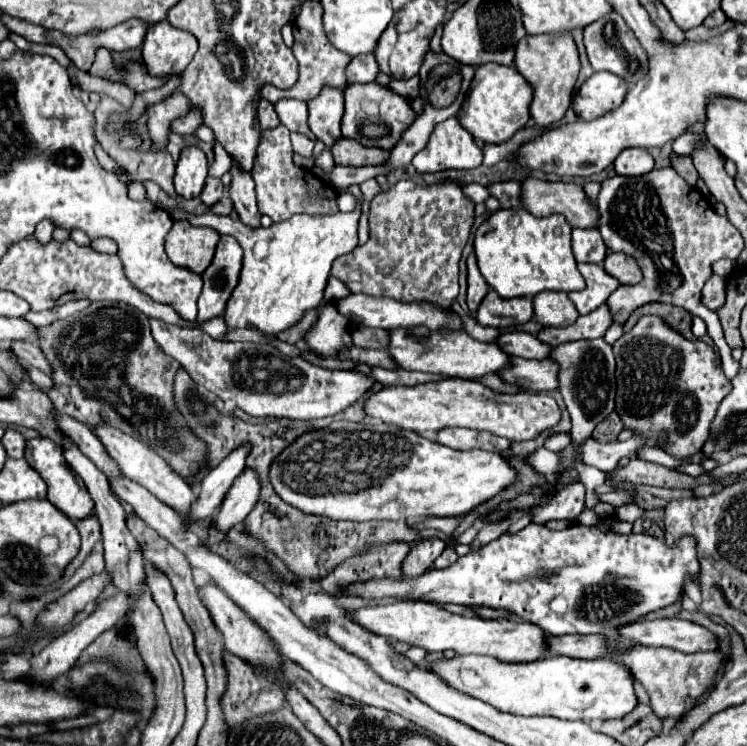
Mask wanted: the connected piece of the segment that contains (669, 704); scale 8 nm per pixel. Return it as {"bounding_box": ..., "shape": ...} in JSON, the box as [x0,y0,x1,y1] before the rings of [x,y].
{"bounding_box":[612,644,722,720],"shape":[[[636,644],[632,652],[624,652],[624,656],[612,656],[612,660],[620,660],[632,676],[648,690],[650,704],[660,718],[674,718],[680,720],[700,698],[708,694],[714,686],[716,672],[722,664],[720,652],[696,652],[696,654],[682,654],[670,648],[650,648]]]}

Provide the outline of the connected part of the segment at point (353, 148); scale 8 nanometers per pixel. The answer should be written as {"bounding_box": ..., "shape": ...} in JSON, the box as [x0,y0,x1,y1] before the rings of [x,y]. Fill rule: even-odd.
{"bounding_box":[332,138,390,166],"shape":[[[340,138],[334,146],[332,146],[332,154],[334,154],[334,162],[340,166],[378,166],[378,164],[386,164],[390,150],[382,150],[382,148],[366,148],[356,140],[348,140],[348,138]]]}

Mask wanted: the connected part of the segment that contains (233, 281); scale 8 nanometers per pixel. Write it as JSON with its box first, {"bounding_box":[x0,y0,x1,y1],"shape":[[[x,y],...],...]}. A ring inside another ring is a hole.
{"bounding_box":[198,236,242,324],"shape":[[[220,236],[212,264],[202,274],[204,288],[198,298],[198,324],[222,316],[228,296],[238,284],[242,270],[242,248],[234,236]]]}

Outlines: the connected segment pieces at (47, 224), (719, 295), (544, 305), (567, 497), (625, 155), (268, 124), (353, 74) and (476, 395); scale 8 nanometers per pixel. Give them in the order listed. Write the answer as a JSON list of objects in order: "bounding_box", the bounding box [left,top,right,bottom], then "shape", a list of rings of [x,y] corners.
[{"bounding_box":[36,220,54,244],"shape":[[[42,220],[38,226],[36,226],[36,238],[42,242],[42,244],[46,244],[50,238],[52,238],[52,232],[54,232],[54,224],[52,224],[52,220]]]},{"bounding_box":[702,274,726,310],"shape":[[[712,274],[704,286],[704,292],[702,292],[702,304],[710,310],[716,310],[716,306],[722,306],[724,302],[724,284],[726,284],[726,278],[720,278],[716,274]]]},{"bounding_box":[534,292,578,326],"shape":[[[540,292],[534,298],[534,318],[542,326],[570,326],[578,316],[566,292]]]},{"bounding_box":[532,482,586,526],"shape":[[[582,482],[564,486],[556,494],[556,500],[552,500],[548,506],[540,508],[532,516],[532,524],[544,526],[546,522],[552,522],[552,520],[574,520],[584,510],[584,492],[586,490]]]},{"bounding_box":[614,148,654,176],"shape":[[[626,148],[614,160],[614,170],[620,176],[642,176],[648,174],[652,168],[654,168],[654,160],[648,154],[648,150]]]},{"bounding_box":[258,100,280,128],"shape":[[[260,100],[258,104],[258,118],[260,118],[260,126],[266,128],[276,128],[280,124],[280,118],[274,110],[274,106],[268,100]]]},{"bounding_box":[346,54,380,84],"shape":[[[360,54],[360,56],[352,58],[352,62],[346,68],[346,76],[348,76],[350,84],[374,82],[378,74],[380,74],[380,68],[376,64],[374,54]]]},{"bounding_box":[364,380,560,442],"shape":[[[440,380],[416,386],[386,386],[374,392],[364,402],[366,416],[380,418],[386,424],[394,424],[412,432],[438,432],[446,426],[462,426],[474,430],[486,430],[496,436],[504,436],[510,442],[524,442],[538,436],[542,430],[554,428],[560,420],[560,408],[554,398],[546,394],[498,394],[488,386],[474,380]]]}]

